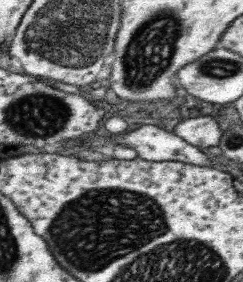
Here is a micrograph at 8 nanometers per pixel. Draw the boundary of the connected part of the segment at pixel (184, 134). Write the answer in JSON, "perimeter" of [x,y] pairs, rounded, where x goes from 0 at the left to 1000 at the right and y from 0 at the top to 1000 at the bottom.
{"perimeter":[[[798,415],[741,429],[708,457],[708,479],[724,479],[724,493],[749,507],[782,507],[815,528],[856,528],[905,507],[905,457],[872,415]]]}

